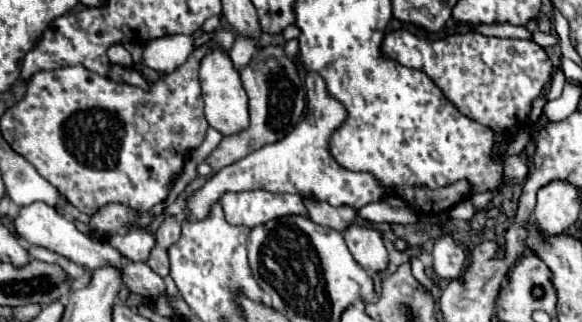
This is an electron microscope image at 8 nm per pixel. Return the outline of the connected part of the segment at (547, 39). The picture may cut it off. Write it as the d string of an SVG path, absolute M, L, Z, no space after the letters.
M531 20L529 24L527 24L527 28L531 30L531 34L533 34L533 38L535 38L535 42L539 44L539 46L543 46L543 48L549 48L549 46L557 46L557 38L553 36L553 34L541 34L539 32L539 28L537 28L537 22L535 20Z

